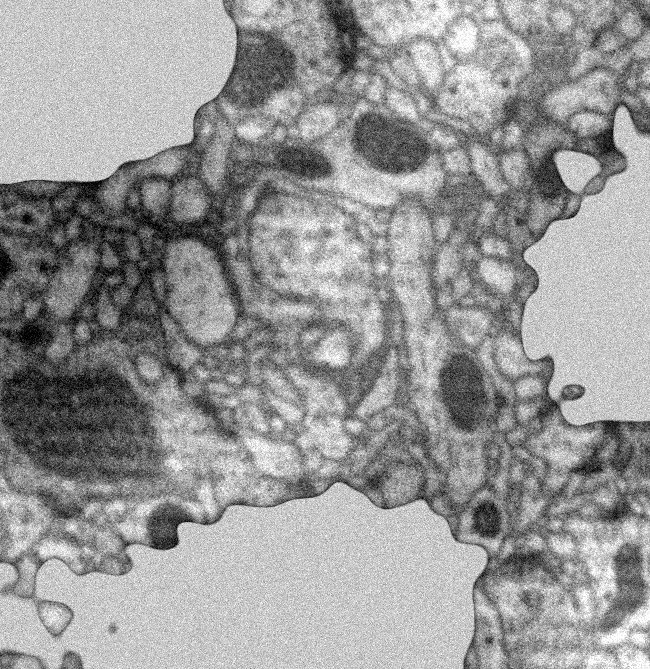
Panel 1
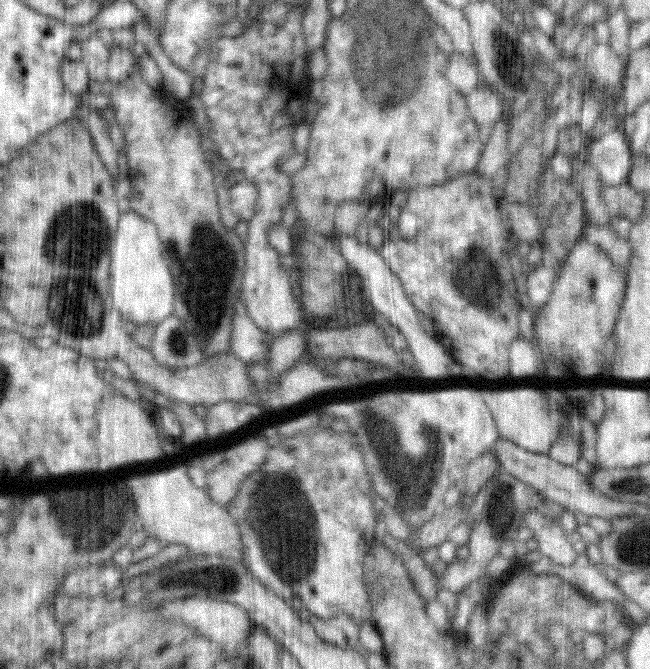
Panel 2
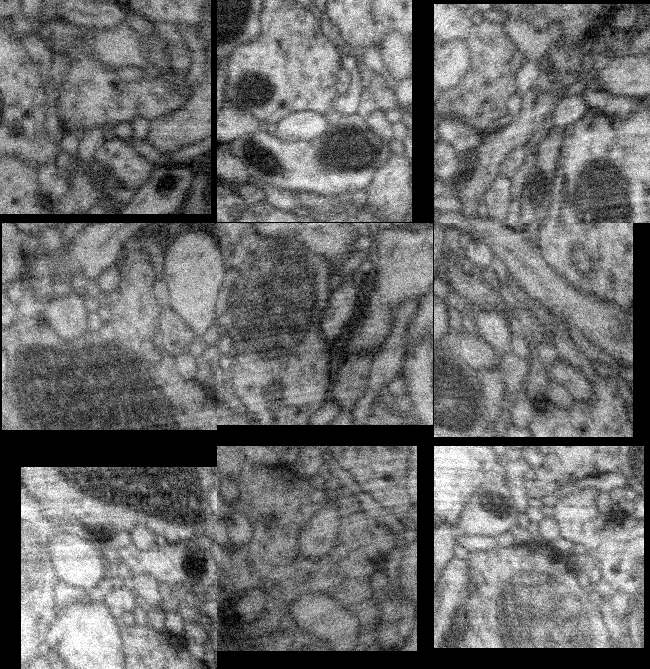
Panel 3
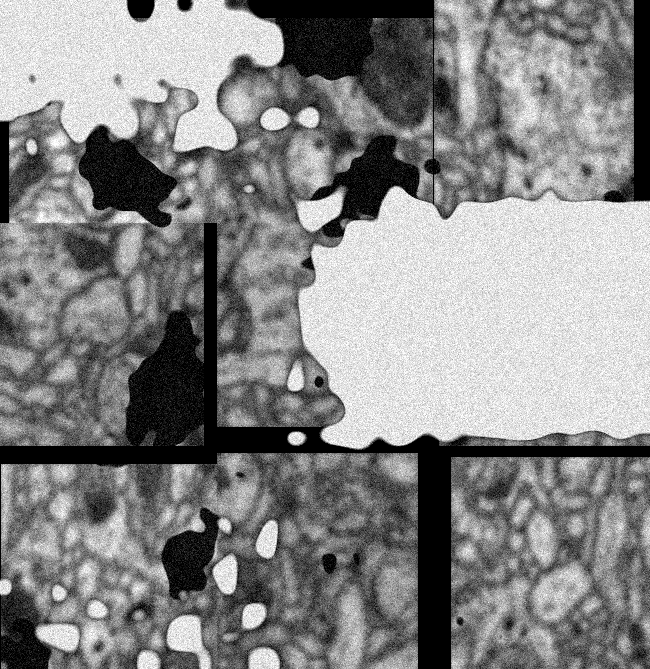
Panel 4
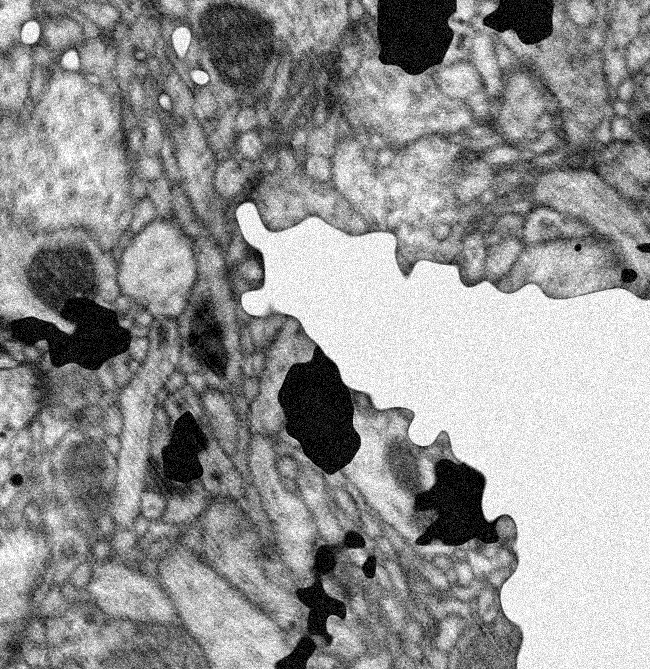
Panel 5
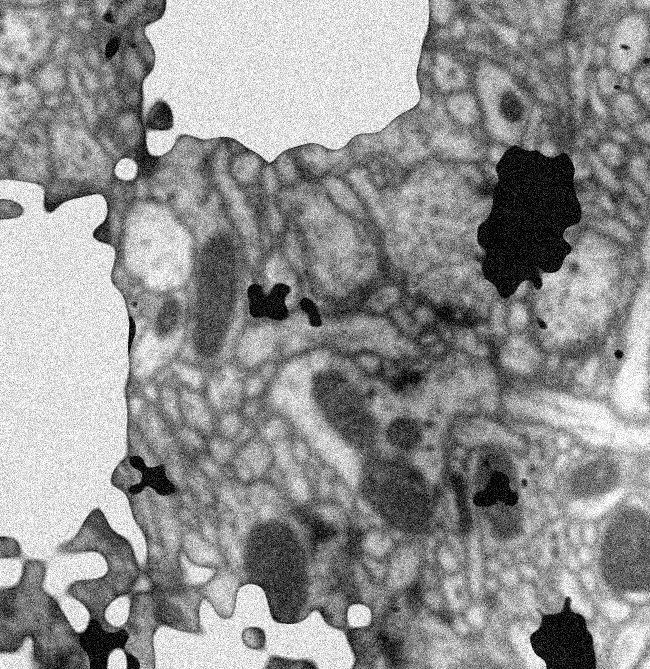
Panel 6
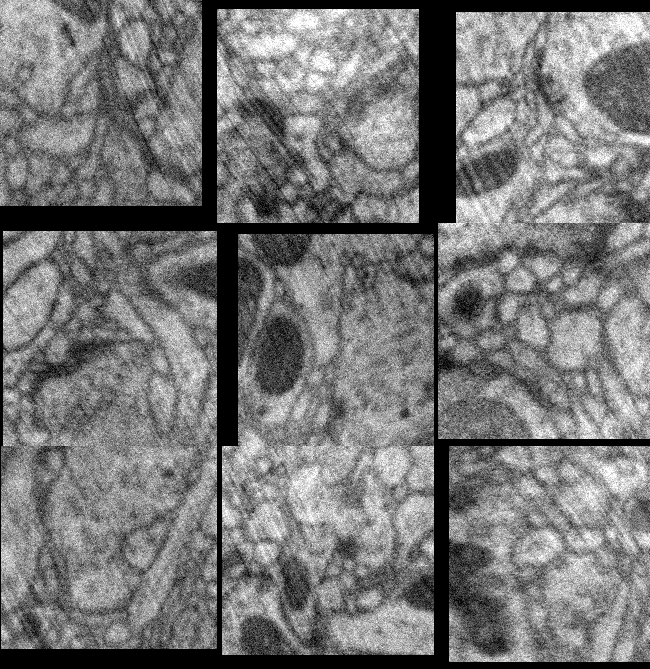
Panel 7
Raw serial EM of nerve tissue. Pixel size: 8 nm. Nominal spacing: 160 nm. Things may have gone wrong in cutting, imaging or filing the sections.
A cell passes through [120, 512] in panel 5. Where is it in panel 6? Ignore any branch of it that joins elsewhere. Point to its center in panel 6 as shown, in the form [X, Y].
[163, 334]

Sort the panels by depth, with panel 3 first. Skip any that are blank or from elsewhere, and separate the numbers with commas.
3, 1, 7, 4, 5, 6, 2

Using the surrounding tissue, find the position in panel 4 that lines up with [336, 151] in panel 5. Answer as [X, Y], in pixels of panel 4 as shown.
[306, 165]

